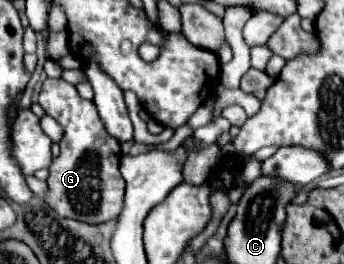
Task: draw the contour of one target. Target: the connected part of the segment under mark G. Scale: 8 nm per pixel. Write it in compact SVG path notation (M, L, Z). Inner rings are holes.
M47 78L43 82L39 104L65 130L63 140L59 142L61 154L59 158L53 158L49 166L49 178L47 178L49 194L45 198L49 206L53 206L65 218L79 218L81 222L89 224L117 218L117 210L121 210L125 194L125 180L121 178L119 172L121 146L117 144L115 138L111 138L105 132L95 104L81 98L77 88L61 78L59 80ZM93 198L99 198L95 208L93 208Z

